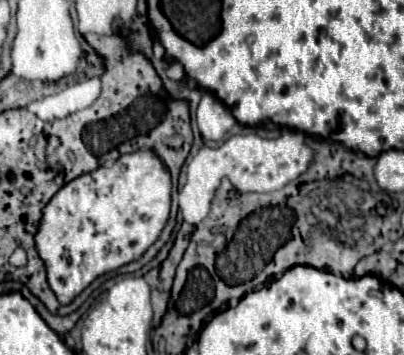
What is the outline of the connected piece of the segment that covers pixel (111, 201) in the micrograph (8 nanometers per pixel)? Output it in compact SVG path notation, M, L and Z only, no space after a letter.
M139 149L131 155L121 155L111 167L97 167L85 173L63 189L43 207L41 225L35 235L35 249L45 263L47 283L59 303L69 305L83 289L87 289L99 275L137 261L161 235L171 211L171 173L163 167L163 159L151 149Z

